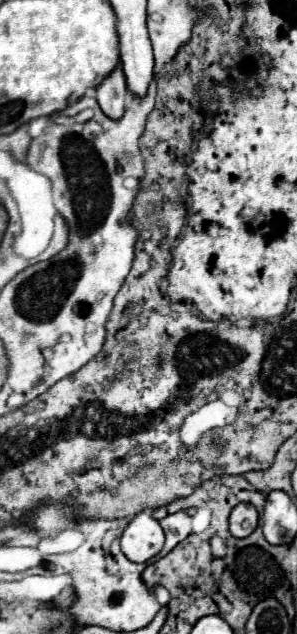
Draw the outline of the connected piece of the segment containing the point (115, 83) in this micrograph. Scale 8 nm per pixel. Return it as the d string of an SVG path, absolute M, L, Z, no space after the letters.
M117 66L99 86L97 86L97 102L101 106L101 110L109 116L109 118L121 118L123 110L125 110L125 100L129 96L127 90L127 82L125 82L125 74L123 68Z

